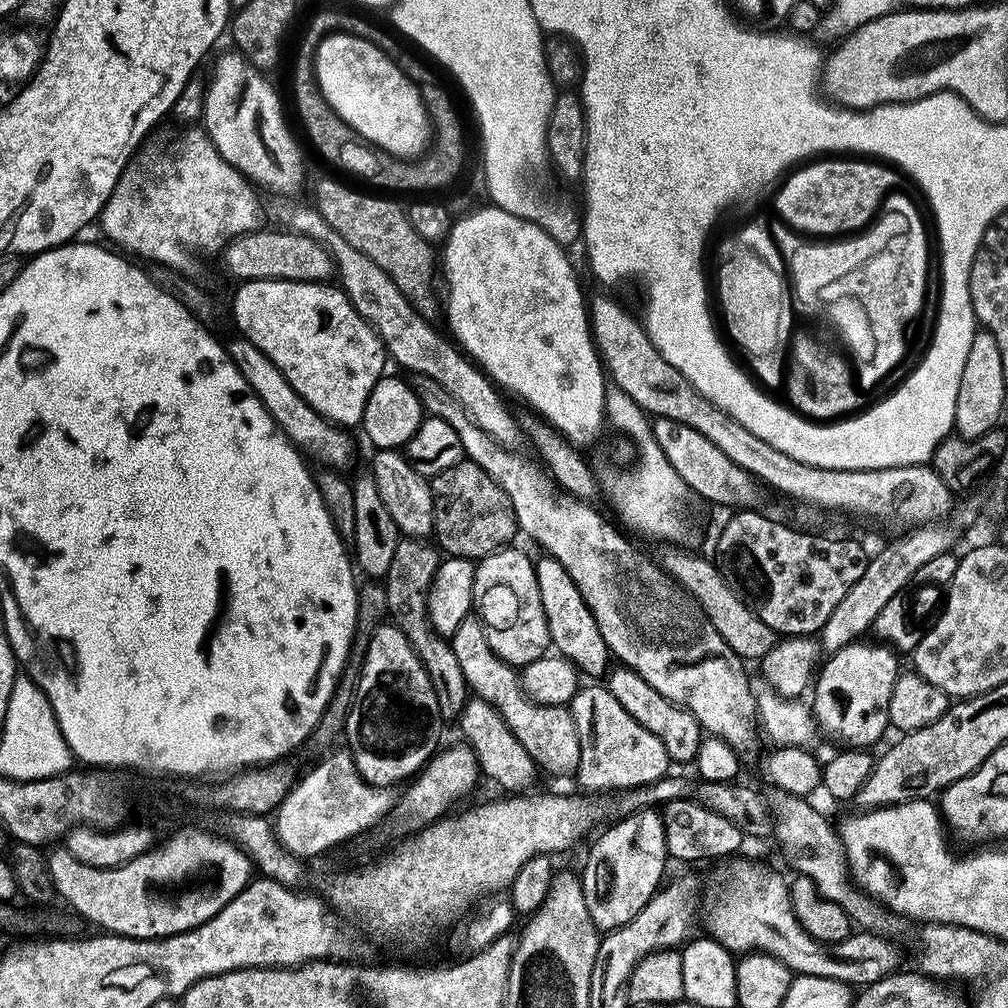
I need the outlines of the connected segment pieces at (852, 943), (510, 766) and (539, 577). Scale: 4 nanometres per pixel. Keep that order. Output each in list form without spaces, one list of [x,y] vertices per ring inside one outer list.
[[[736,864],[728,872],[728,877],[720,884],[720,893],[708,906],[708,932],[711,939],[716,940],[733,954],[751,954],[763,952],[781,960],[791,972],[798,976],[817,976],[818,978],[838,978],[853,986],[867,986],[878,982],[883,976],[891,976],[897,971],[900,952],[893,941],[886,936],[856,930],[849,935],[846,942],[839,944],[822,944],[803,928],[792,909],[792,899],[788,893],[790,884],[776,872],[767,872],[756,864]]]
[[[470,698],[464,704],[459,714],[460,732],[465,736],[467,747],[474,750],[476,760],[480,764],[481,773],[489,776],[500,788],[505,788],[508,794],[524,794],[536,780],[538,765],[526,754],[526,746],[514,738],[510,726],[502,718],[502,714],[490,702],[479,698]]]
[[[551,558],[543,559],[537,559],[534,567],[536,580],[540,584],[540,597],[548,623],[548,638],[551,647],[564,659],[569,660],[585,677],[600,678],[596,677],[600,675],[603,677],[609,671],[607,668],[610,653],[598,630],[598,622],[595,621],[594,614],[587,608],[575,582],[571,580],[558,561]]]

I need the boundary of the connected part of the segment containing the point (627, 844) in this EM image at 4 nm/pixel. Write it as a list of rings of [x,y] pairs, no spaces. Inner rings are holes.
[[[655,807],[629,812],[620,818],[616,828],[602,833],[588,852],[584,872],[579,873],[586,910],[590,910],[590,922],[594,922],[596,931],[609,933],[634,919],[652,896],[660,891],[667,864],[670,864],[670,857],[664,818]],[[628,832],[644,832],[644,840]]]

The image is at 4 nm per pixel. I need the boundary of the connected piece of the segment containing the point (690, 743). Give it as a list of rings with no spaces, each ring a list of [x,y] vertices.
[[[624,674],[628,676],[609,675],[606,680],[606,686],[622,706],[626,706],[626,714],[630,714],[639,724],[646,726],[662,746],[666,746],[666,754],[669,761],[680,764],[691,765],[698,754],[698,746],[702,739],[702,729],[698,718],[689,708],[683,704],[675,704],[670,698],[663,696],[646,678],[635,674]]]

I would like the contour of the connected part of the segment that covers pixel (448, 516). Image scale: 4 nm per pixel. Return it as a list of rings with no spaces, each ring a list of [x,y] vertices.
[[[465,458],[450,470],[431,477],[430,485],[435,497],[435,543],[441,549],[448,548],[449,557],[478,562],[483,556],[489,556],[496,549],[515,541],[512,539],[518,536],[518,529],[514,506],[506,490],[494,482],[482,466]]]

